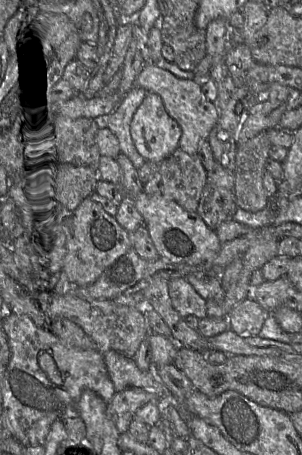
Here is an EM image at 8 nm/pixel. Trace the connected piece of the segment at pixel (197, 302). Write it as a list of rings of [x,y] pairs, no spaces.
[[[184,277],[169,281],[169,297],[173,308],[184,318],[190,315],[203,319],[206,314],[206,300]]]

